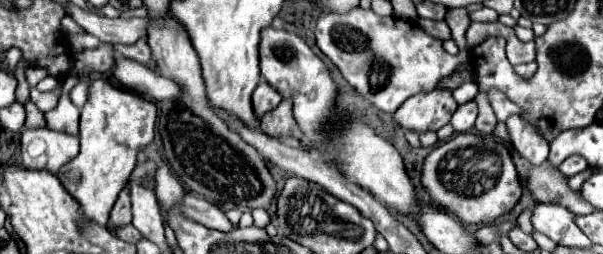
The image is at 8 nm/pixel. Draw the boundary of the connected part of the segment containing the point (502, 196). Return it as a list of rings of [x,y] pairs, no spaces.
[[[468,131],[456,133],[448,141],[432,147],[424,159],[420,181],[438,207],[444,207],[468,225],[488,223],[510,213],[524,189],[510,157],[510,149],[506,149],[504,143],[496,143],[492,135],[476,135]]]

